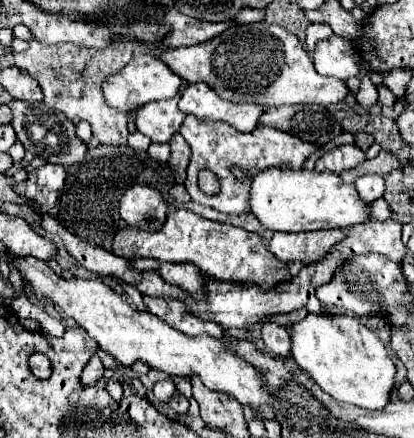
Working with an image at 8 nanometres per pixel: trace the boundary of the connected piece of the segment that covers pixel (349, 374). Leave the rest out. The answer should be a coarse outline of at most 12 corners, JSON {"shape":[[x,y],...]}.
{"shape":[[350,316],[290,328],[294,362],[334,400],[390,402],[396,364]]}

